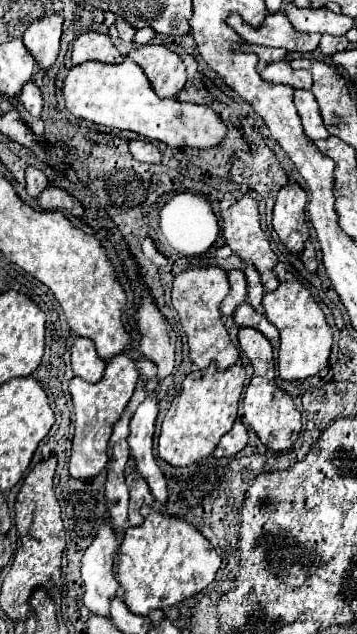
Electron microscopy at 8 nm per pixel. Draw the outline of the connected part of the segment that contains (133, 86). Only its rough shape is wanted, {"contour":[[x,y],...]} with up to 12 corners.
{"contour":[[131,57],[75,65],[67,109],[177,149],[211,149],[211,107],[157,97]]}

